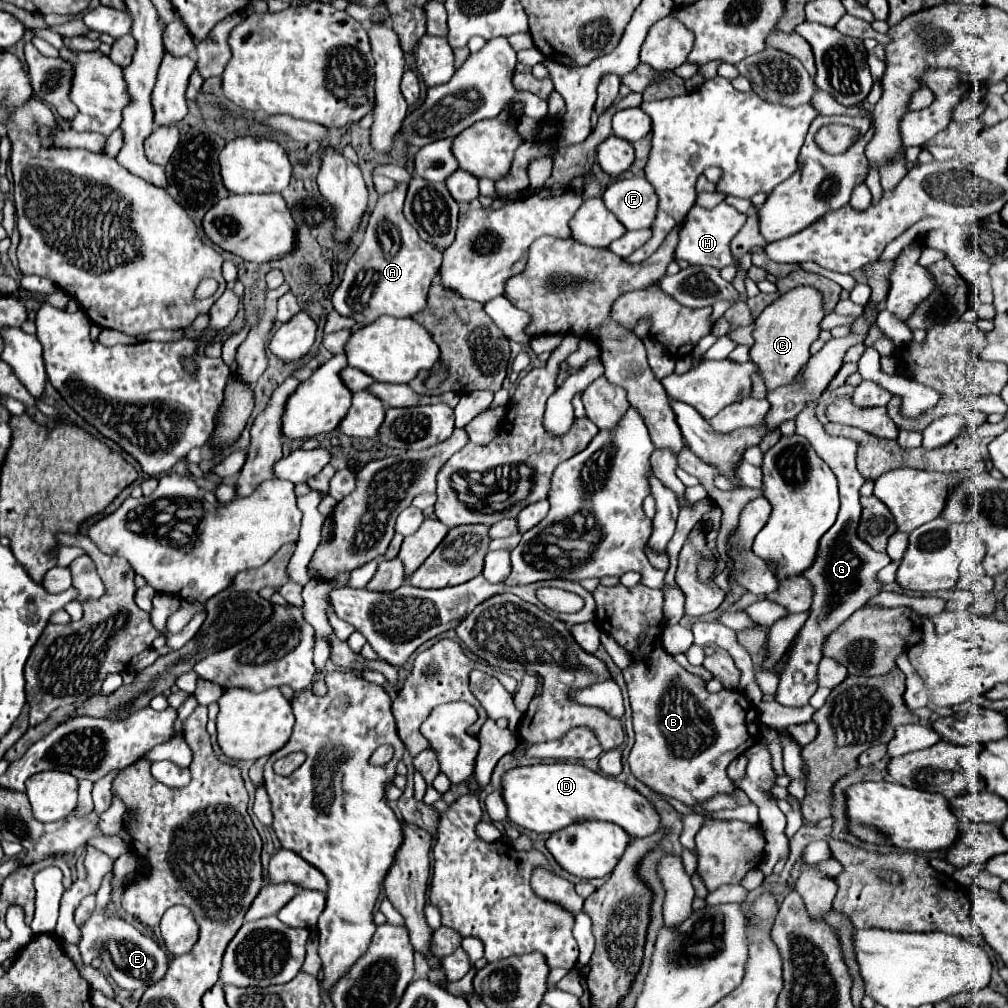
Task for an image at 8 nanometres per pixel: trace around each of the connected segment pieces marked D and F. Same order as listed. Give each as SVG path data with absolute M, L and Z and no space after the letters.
M554 762L518 766L506 772L502 788L508 806L508 818L516 826L534 832L556 832L584 820L614 822L622 826L632 838L650 836L660 828L660 816L656 814L654 804L644 794L610 776L592 772L582 764Z
M620 178L606 188L602 198L626 230L650 228L656 218L658 196L646 178Z

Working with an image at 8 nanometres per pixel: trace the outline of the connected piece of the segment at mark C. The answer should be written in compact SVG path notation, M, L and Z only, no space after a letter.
M796 286L784 292L770 306L766 306L762 314L754 320L754 346L750 348L750 358L760 366L760 374L768 390L774 390L782 384L790 384L796 374L806 366L810 358L810 344L820 334L822 318L822 292L812 286Z

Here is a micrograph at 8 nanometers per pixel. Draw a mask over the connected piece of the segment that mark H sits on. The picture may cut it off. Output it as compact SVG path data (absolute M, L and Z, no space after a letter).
M720 202L718 206L714 206L712 210L706 208L690 208L682 230L680 230L680 240L676 246L676 258L682 258L690 264L698 264L698 266L714 266L718 270L722 270L724 266L736 266L736 258L730 250L730 242L732 238L740 232L740 228L746 222L746 214L738 212L734 206Z

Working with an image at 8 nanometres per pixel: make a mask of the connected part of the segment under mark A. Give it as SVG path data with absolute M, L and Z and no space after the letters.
M398 184L394 192L380 196L378 206L370 214L362 244L350 258L344 278L332 294L334 310L342 316L354 318L362 326L372 324L384 314L412 316L424 310L430 282L440 270L442 252L424 242L402 214L404 196L406 184Z

